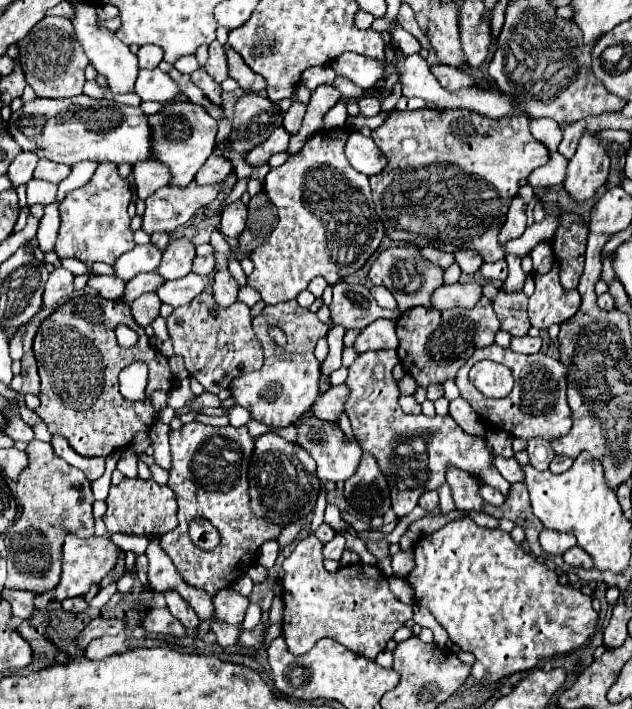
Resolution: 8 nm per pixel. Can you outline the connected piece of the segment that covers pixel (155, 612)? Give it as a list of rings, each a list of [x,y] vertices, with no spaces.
[[[150,608],[143,617],[140,627],[146,633],[170,633],[174,637],[184,635],[184,627],[178,623],[178,619],[164,608]]]

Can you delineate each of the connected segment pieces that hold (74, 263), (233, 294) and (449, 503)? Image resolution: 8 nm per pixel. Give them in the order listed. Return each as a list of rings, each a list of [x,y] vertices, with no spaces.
[[[75,258],[61,259],[61,263],[64,268],[71,271],[75,276],[82,275],[88,270],[88,267],[85,263],[82,263]]]
[[[228,269],[216,271],[212,291],[214,291],[214,299],[220,307],[232,305],[238,299],[238,289],[240,289],[240,283],[230,275]]]
[[[444,483],[444,487],[438,489],[438,495],[440,495],[440,507],[442,507],[442,513],[452,511],[452,509],[454,509],[454,499],[452,499],[452,493],[450,493],[448,483]]]

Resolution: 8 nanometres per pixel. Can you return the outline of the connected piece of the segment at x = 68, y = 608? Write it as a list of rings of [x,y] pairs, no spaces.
[[[92,587],[90,591],[88,591],[88,595],[80,595],[80,597],[72,597],[72,599],[64,599],[62,601],[62,609],[66,611],[66,613],[82,613],[86,607],[88,607],[88,603],[92,601],[92,597],[98,593],[98,589],[100,587]]]

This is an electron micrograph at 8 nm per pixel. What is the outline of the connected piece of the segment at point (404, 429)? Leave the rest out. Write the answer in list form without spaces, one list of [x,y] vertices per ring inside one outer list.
[[[396,351],[360,353],[350,365],[350,375],[346,379],[346,385],[352,391],[346,403],[346,415],[352,421],[352,429],[362,451],[370,451],[378,459],[380,469],[384,469],[396,515],[406,517],[418,505],[424,491],[438,489],[446,481],[448,465],[460,467],[468,473],[478,473],[484,483],[504,491],[504,497],[508,497],[510,483],[492,467],[492,451],[484,437],[468,435],[450,415],[426,417],[402,413],[398,405],[398,385],[392,377],[392,367],[396,363]]]

